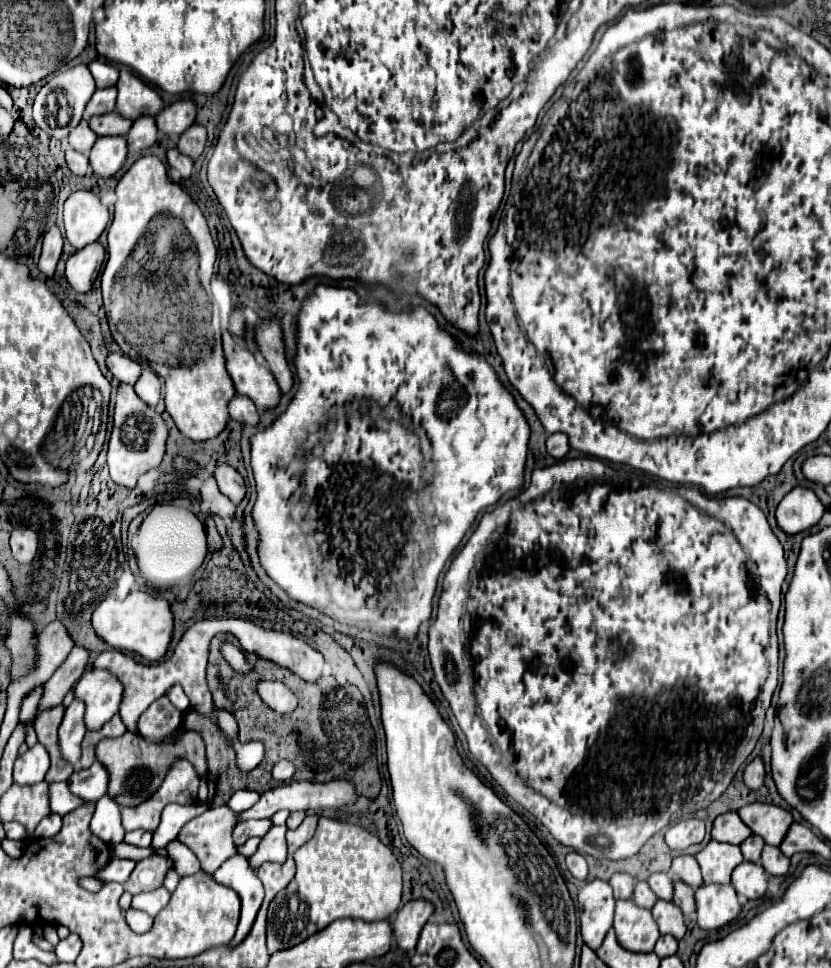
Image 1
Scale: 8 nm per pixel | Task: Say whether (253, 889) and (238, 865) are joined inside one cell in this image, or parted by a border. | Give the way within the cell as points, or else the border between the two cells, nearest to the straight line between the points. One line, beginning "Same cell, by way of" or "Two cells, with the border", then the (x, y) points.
Same cell, by way of (242, 877)

